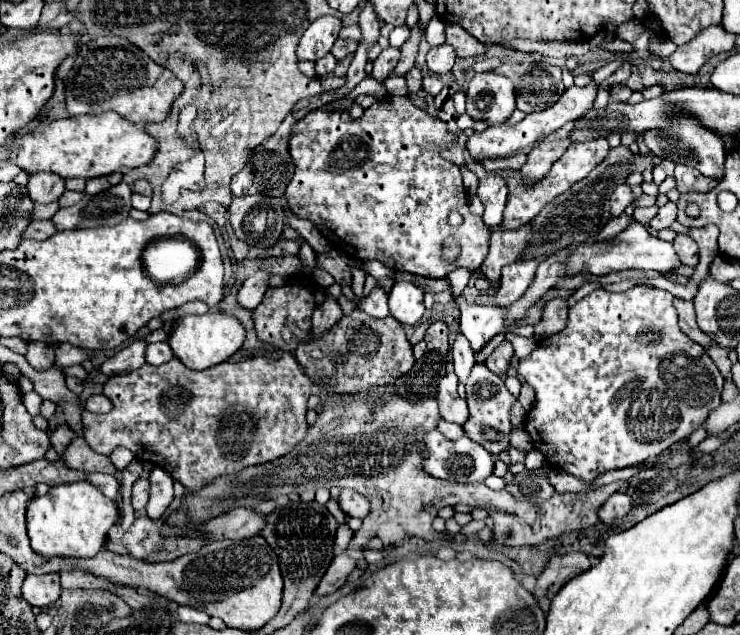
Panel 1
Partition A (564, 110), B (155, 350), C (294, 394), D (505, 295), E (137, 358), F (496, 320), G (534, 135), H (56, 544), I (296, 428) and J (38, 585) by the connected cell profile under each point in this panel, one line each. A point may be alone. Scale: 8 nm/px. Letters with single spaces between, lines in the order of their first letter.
A G
B
C I
D
E
F
H
J

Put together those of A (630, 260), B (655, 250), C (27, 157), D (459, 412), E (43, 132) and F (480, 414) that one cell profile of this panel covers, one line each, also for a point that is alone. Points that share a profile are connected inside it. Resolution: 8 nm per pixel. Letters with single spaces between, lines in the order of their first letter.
A B
C E
D
F

